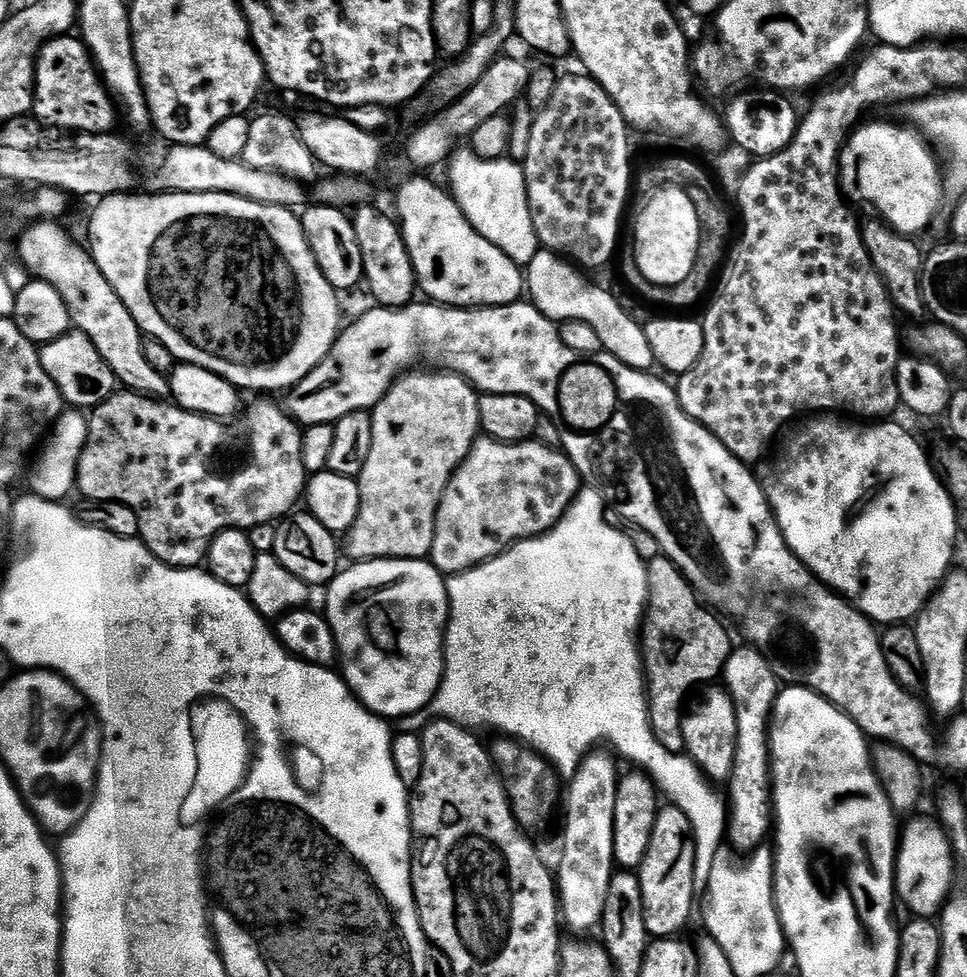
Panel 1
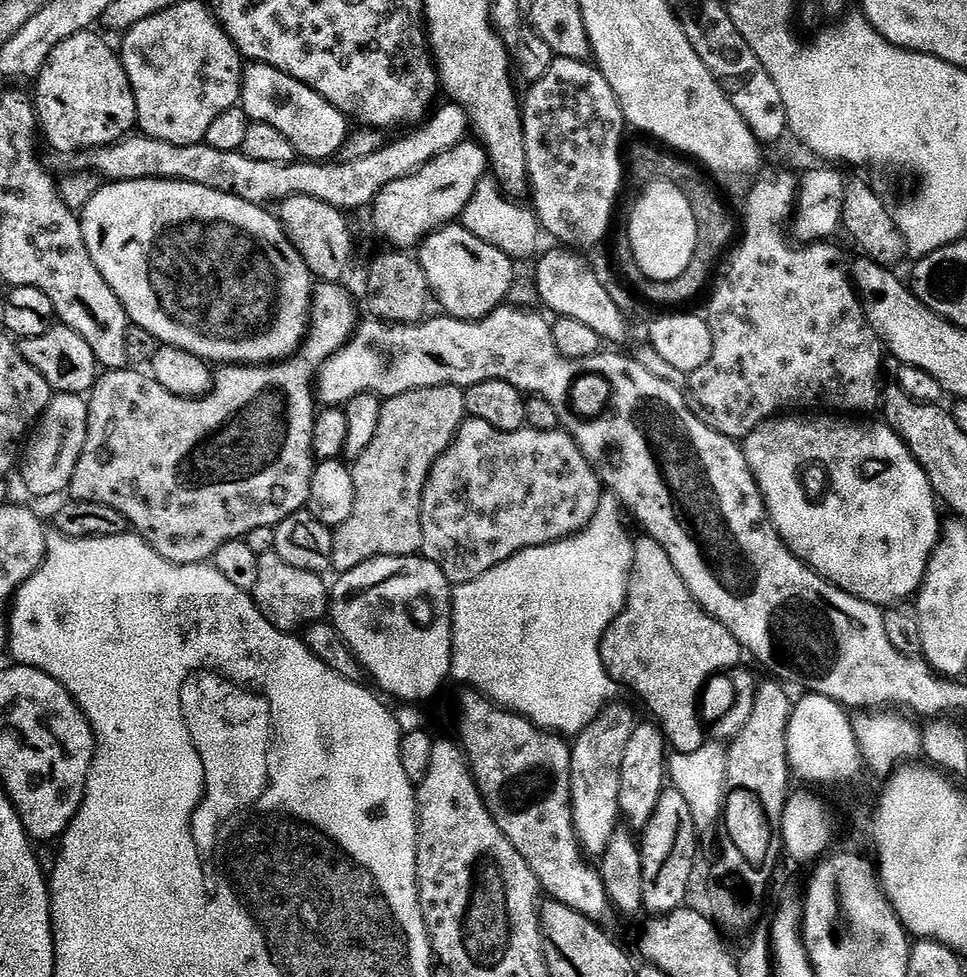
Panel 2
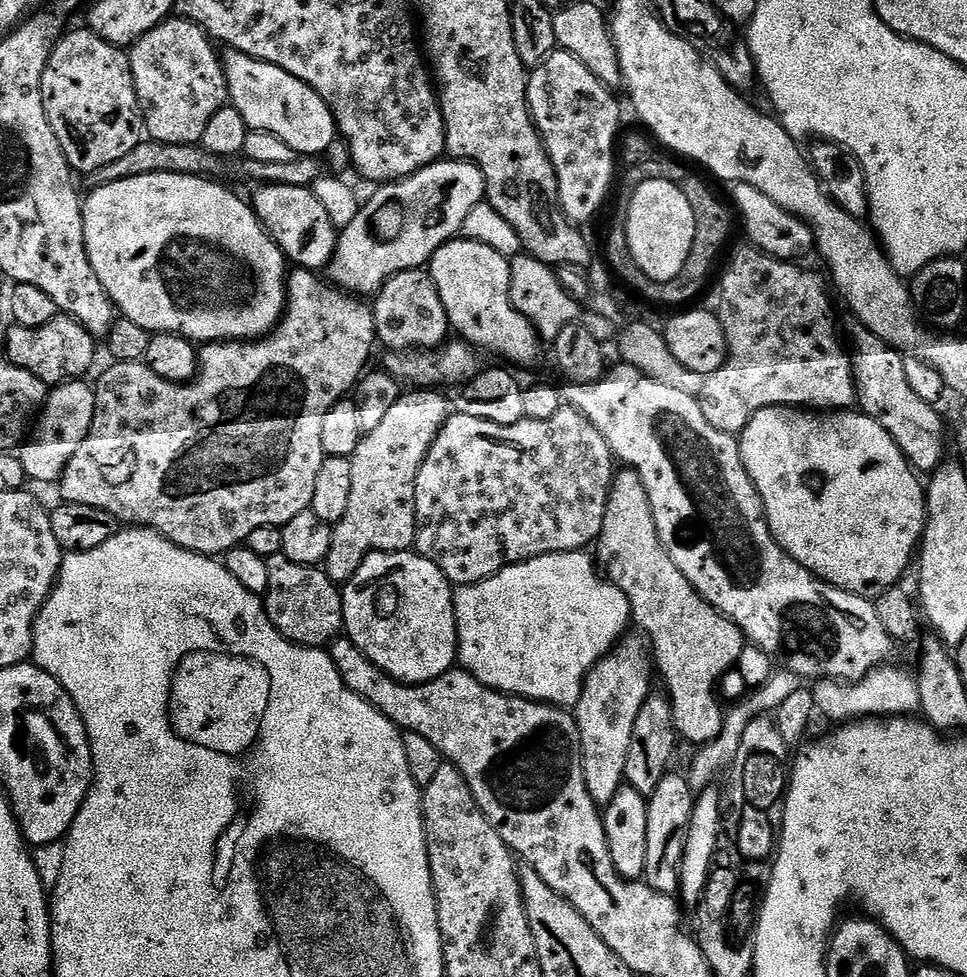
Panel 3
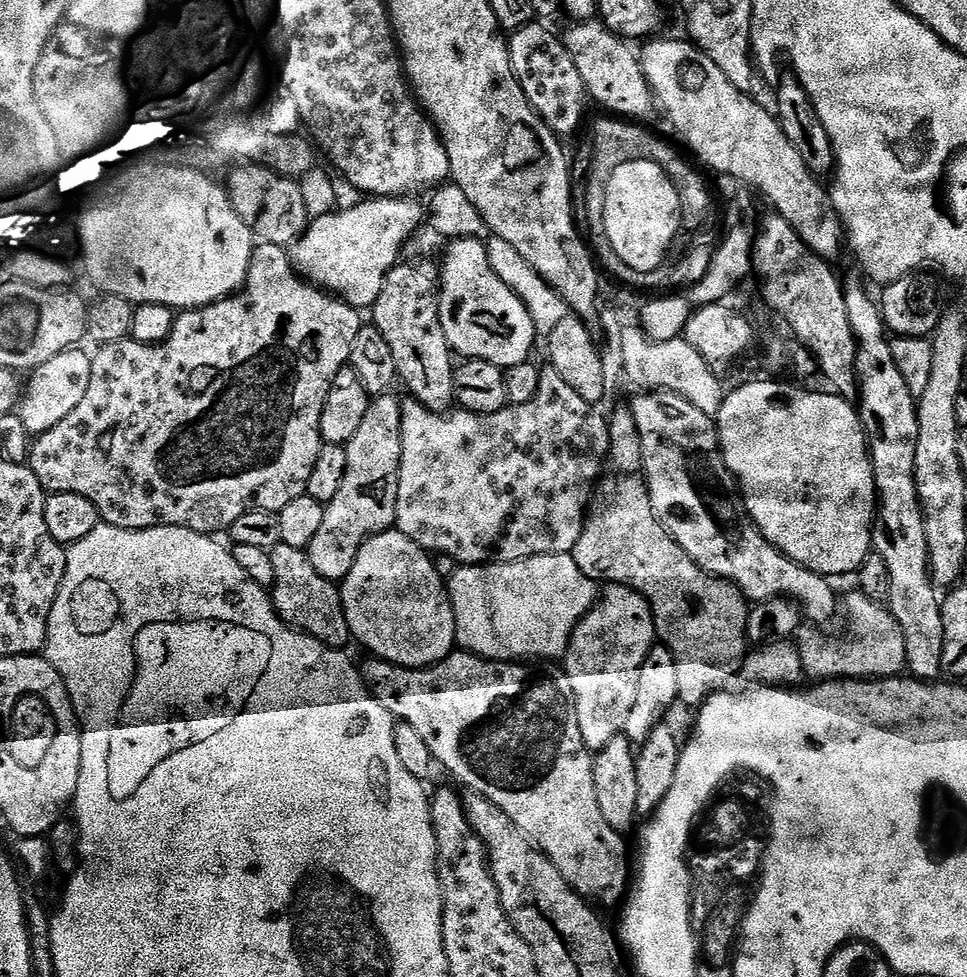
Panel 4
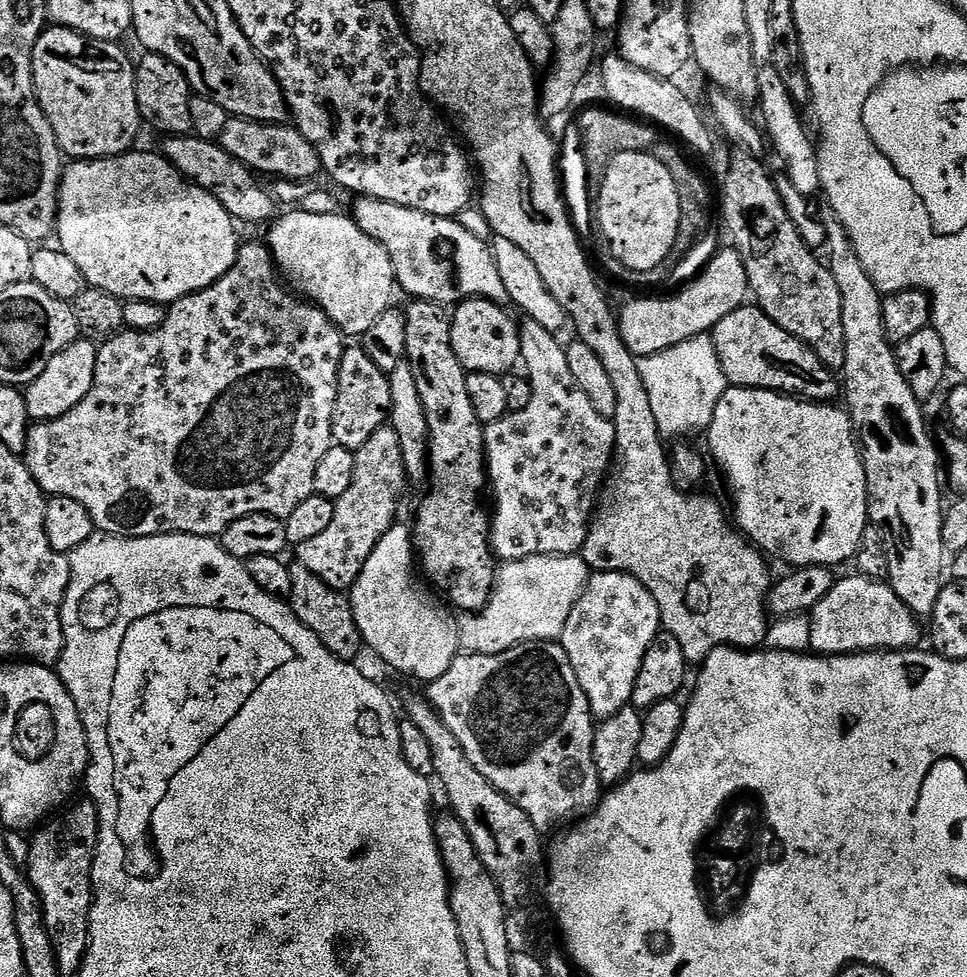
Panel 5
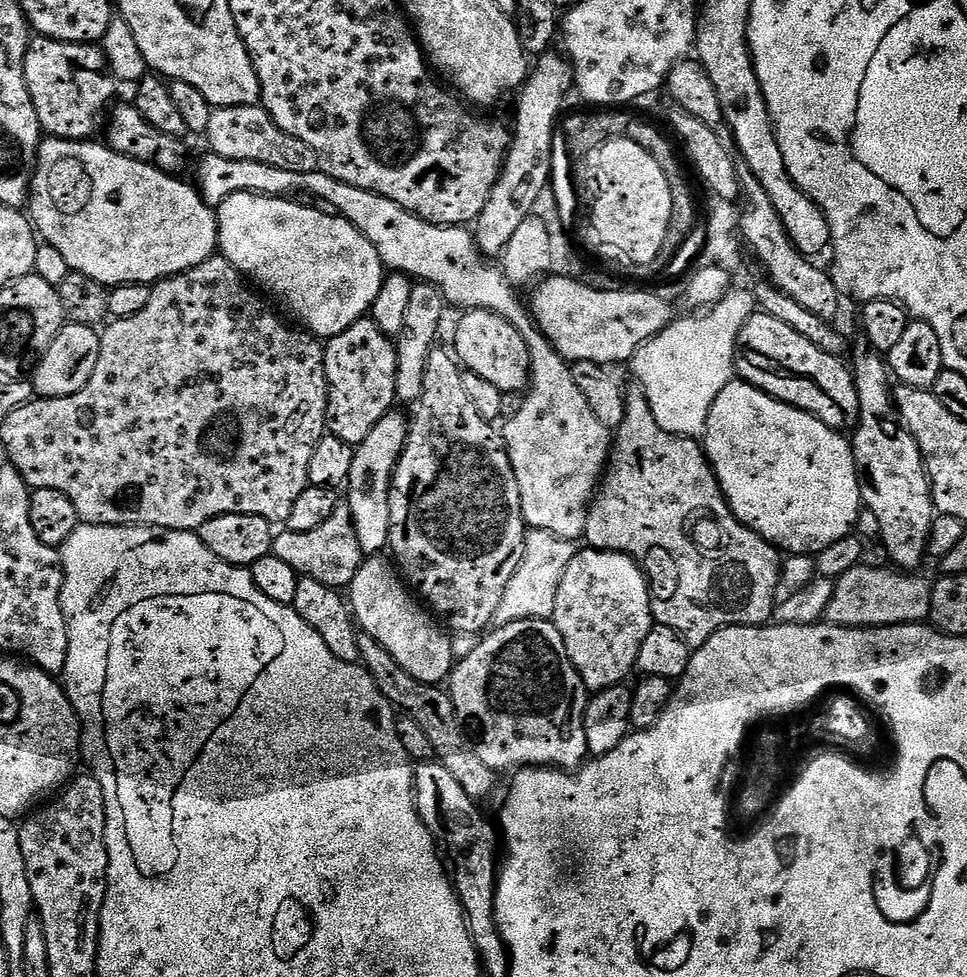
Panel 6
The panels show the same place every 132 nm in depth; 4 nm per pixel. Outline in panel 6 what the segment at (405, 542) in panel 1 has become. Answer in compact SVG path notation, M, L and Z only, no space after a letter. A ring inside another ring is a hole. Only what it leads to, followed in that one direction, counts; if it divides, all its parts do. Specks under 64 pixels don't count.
M338 510L318 530L309 532L281 531L272 542L272 555L282 558L299 576L314 578L314 582L322 582L337 590L344 590L351 585L352 579L358 574L360 565L366 557L360 550L356 527L347 511Z

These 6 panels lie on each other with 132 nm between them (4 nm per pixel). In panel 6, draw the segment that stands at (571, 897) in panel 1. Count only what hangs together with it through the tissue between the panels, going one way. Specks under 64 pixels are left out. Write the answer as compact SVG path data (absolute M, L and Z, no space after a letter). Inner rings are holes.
M585 547L583 550L577 551L576 557L566 568L566 574L562 576L562 582L558 588L558 598L555 599L554 614L550 619L555 624L558 634L562 634L562 642L566 642L566 654L570 654L570 662L574 662L574 666L582 678L582 682L588 687L589 693L595 694L607 688L623 685L627 681L624 679L636 672L636 663L638 654L642 650L642 642L646 642L646 636L650 634L650 630L654 626L654 597L650 581L644 569L625 552L603 552L597 548Z

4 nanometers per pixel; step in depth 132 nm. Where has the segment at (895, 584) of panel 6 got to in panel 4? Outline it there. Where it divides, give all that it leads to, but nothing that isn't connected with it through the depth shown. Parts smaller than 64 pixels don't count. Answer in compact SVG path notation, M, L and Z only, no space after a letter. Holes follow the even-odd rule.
M854 592L848 600L846 614L848 626L844 640L840 642L812 628L799 635L796 645L805 675L816 682L833 679L893 679L903 675L908 664L906 638L891 609L864 593Z

